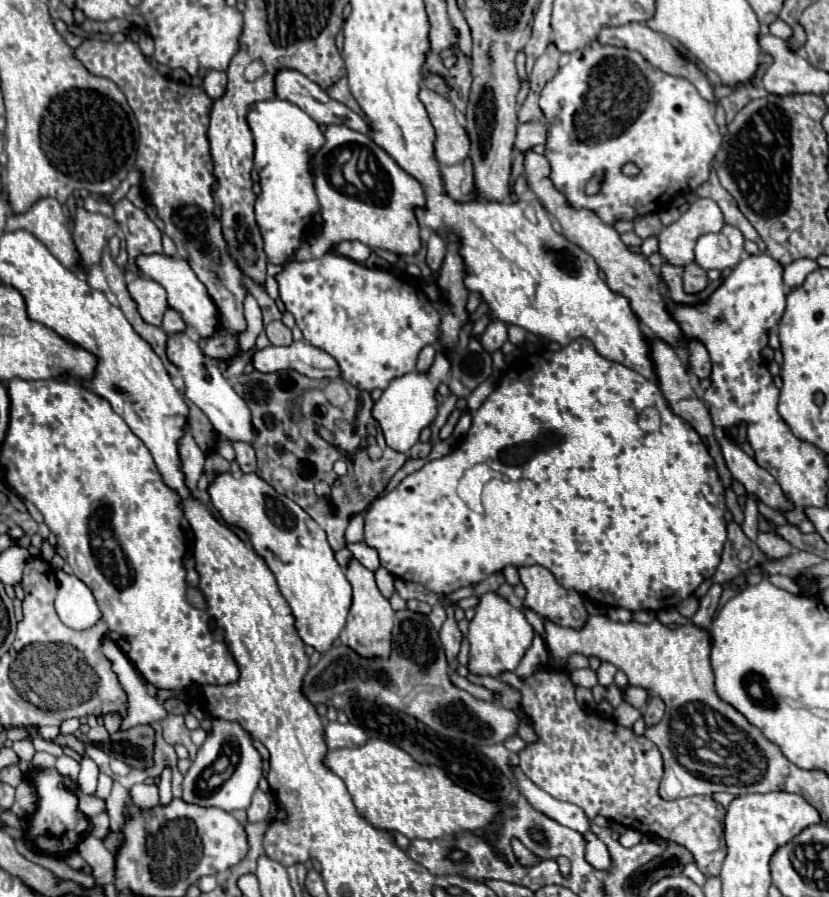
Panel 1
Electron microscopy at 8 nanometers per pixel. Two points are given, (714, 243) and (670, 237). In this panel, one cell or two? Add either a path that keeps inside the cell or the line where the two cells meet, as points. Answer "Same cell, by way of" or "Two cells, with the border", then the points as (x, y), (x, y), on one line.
Two cells, with the border (694, 261), (694, 249), (697, 240), (702, 235), (717, 233), (718, 231), (721, 231), (723, 229), (723, 226)

